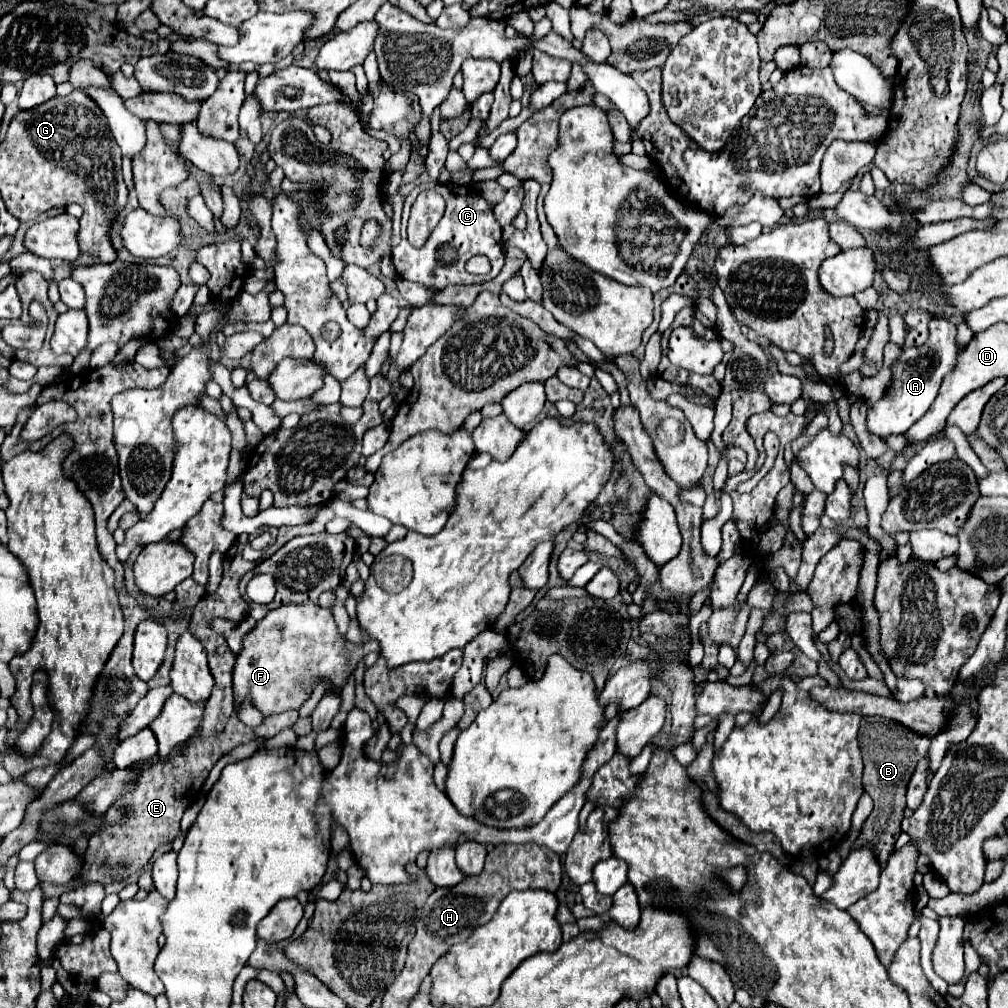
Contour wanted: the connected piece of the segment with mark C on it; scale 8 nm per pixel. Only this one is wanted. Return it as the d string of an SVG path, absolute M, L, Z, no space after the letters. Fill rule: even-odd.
M429 181L429 183L423 183L423 187L437 189L437 193L441 193L443 199L447 201L447 209L439 225L429 235L427 243L423 247L413 247L407 239L407 217L409 217L409 207L412 207L422 186L416 186L406 197L403 206L403 237L401 237L401 243L393 247L393 253L391 253L393 267L401 275L401 279L415 281L427 287L437 287L437 289L443 289L447 285L459 285L459 283L471 285L471 283L489 281L491 275L473 275L473 273L467 273L465 269L465 263L479 253L491 259L493 277L497 277L503 267L503 241L501 241L501 225L493 215L493 207L481 197L481 193L465 185L461 187L453 183L441 185L437 181Z

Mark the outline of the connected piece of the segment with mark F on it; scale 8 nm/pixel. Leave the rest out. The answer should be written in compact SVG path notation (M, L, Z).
M283 605L267 613L267 617L259 621L255 629L243 639L243 651L237 655L235 663L235 703L251 697L253 705L263 715L299 709L301 703L305 703L311 695L311 677L319 675L335 689L341 689L347 681L347 675L355 669L357 661L367 653L379 653L379 641L367 641L361 645L345 641L345 637L337 633L333 615L327 609L319 605Z

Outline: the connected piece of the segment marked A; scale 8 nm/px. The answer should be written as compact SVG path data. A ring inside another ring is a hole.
M931 319L929 331L931 335L925 345L903 351L899 365L895 365L895 383L891 385L891 389L887 389L887 397L883 397L883 401L877 401L877 405L867 405L867 427L883 439L893 433L907 433L907 429L915 425L933 405L939 395L943 377L957 365L957 357L961 353L961 347L957 343L957 327L947 319Z

